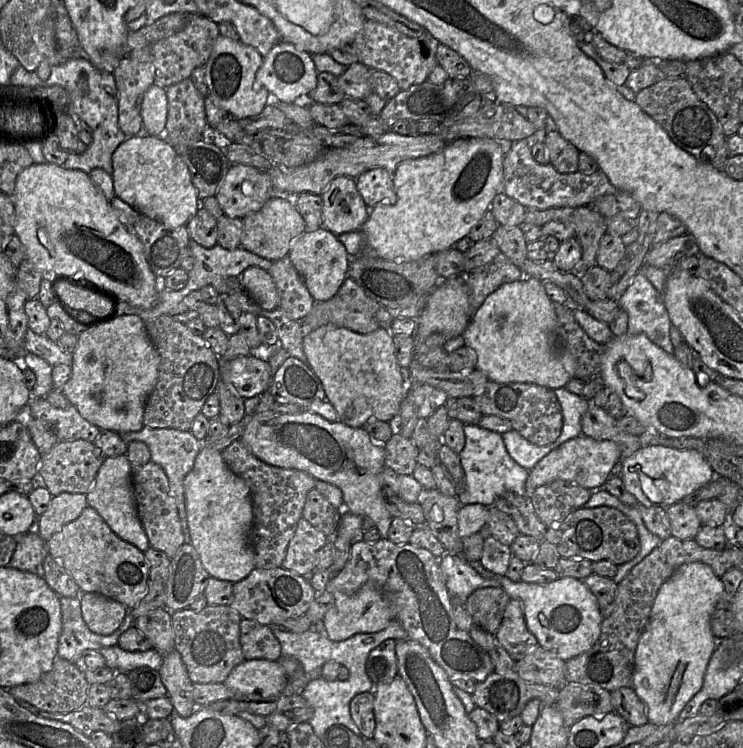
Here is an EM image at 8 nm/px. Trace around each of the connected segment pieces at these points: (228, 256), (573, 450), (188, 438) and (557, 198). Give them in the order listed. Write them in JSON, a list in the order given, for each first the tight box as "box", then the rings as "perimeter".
[{"box":[162,239,273,307],"perimeter":[[[191,239],[189,248],[192,250],[194,256],[194,267],[188,272],[187,284],[178,291],[167,290],[165,287],[162,290],[162,296],[165,296],[165,298],[170,300],[168,303],[174,303],[174,307],[176,307],[190,293],[199,291],[206,285],[212,285],[219,293],[228,293],[228,287],[226,286],[227,278],[241,277],[241,274],[247,268],[252,266],[268,271],[273,263],[272,261],[249,252],[242,247],[238,247],[234,250],[227,250],[221,245],[216,244],[212,248],[205,248]]]},{"box":[525,435,620,497],"perimeter":[[[579,435],[552,450],[529,471],[525,483],[526,494],[530,497],[537,487],[555,480],[571,481],[587,489],[601,488],[612,475],[620,456],[620,448],[615,442]]]},{"box":[120,426,202,543],"perimeter":[[[144,426],[139,431],[120,433],[120,435],[127,444],[132,441],[144,442],[150,450],[151,461],[160,465],[166,473],[170,488],[173,491],[173,496],[176,500],[176,506],[184,536],[184,543],[191,543],[186,518],[183,481],[186,475],[193,469],[195,459],[202,448],[202,443],[200,440],[195,438],[189,430],[182,431],[173,428],[149,428]]]},{"box":[502,139,619,211],"perimeter":[[[529,139],[512,142],[503,159],[502,192],[520,203],[527,211],[591,206],[599,197],[619,192],[602,170],[589,175],[580,171],[562,174],[550,163],[538,164],[531,155],[531,147],[532,142]]]}]

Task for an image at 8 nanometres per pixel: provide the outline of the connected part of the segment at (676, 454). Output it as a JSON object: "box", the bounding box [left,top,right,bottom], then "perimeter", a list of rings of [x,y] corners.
{"box":[623,445,715,509],"perimeter":[[[661,445],[641,447],[623,461],[623,484],[635,496],[638,503],[664,509],[681,502],[696,489],[713,480],[715,472],[698,451],[693,449],[676,449]]]}

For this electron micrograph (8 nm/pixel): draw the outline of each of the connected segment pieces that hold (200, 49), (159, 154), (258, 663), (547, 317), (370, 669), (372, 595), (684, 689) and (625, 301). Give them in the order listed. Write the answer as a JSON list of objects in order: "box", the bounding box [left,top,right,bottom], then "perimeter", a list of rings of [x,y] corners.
[{"box":[151,14,220,88],"perimeter":[[[189,14],[188,21],[183,29],[171,36],[155,42],[151,46],[151,54],[155,66],[154,85],[167,88],[191,76],[193,70],[205,66],[212,52],[213,46],[220,35],[218,24],[201,14]]]},{"box":[112,131,200,227],"perimeter":[[[144,131],[128,136],[112,155],[113,184],[116,197],[128,203],[142,215],[168,227],[187,225],[200,207],[200,199],[190,171],[163,136],[151,136]]]},{"box":[224,659,286,697],"perimeter":[[[245,659],[232,669],[224,684],[233,692],[233,697],[244,697],[251,694],[259,694],[263,697],[280,696],[286,686],[286,674],[278,661]]]},{"box":[462,276,571,390],"perimeter":[[[524,276],[524,278],[520,280],[502,284],[498,289],[487,296],[482,305],[472,315],[472,318],[464,330],[462,336],[465,346],[472,349],[475,354],[476,369],[482,371],[487,376],[489,381],[495,383],[531,383],[553,390],[557,388],[564,388],[571,380],[571,376],[564,369],[554,347],[554,338],[556,335],[557,327],[558,320],[555,312],[555,304],[547,296],[543,287],[543,283],[535,278]]]},{"box":[365,639,398,688],"perimeter":[[[387,639],[369,653],[365,669],[373,688],[390,682],[398,674],[396,643]]]},{"box":[322,585,394,641],"perimeter":[[[363,585],[354,594],[334,594],[334,604],[322,620],[323,634],[332,641],[343,641],[358,633],[379,632],[393,620],[394,615],[383,592],[374,585]]]},{"box":[633,562,725,725],"perimeter":[[[691,562],[681,565],[659,588],[659,591],[651,609],[649,620],[647,622],[644,632],[642,633],[639,639],[634,656],[635,664],[633,672],[633,689],[635,690],[637,696],[645,703],[648,721],[650,723],[655,725],[665,725],[677,721],[681,710],[701,689],[708,662],[717,646],[717,643],[719,642],[715,639],[711,630],[711,614],[715,604],[724,596],[725,588],[721,579],[714,573],[710,566],[701,562]]]},{"box":[618,275,674,354],"perimeter":[[[644,275],[634,276],[618,304],[628,314],[627,335],[645,334],[665,352],[674,354],[670,338],[672,324],[662,295]]]}]

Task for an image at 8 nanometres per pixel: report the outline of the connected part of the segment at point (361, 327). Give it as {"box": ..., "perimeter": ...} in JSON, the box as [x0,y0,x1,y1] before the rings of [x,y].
{"box":[303,277,392,334],"perimeter":[[[346,277],[342,286],[333,298],[323,302],[316,302],[311,312],[303,319],[312,329],[317,329],[326,324],[349,329],[359,334],[368,334],[380,328],[390,329],[392,317],[387,308],[365,295],[363,290],[349,277]]]}

